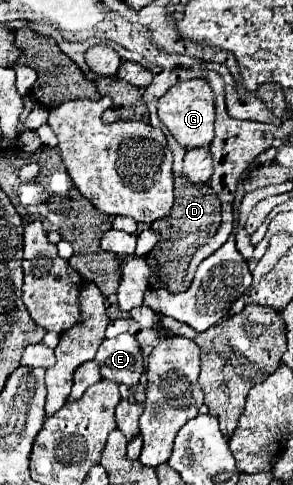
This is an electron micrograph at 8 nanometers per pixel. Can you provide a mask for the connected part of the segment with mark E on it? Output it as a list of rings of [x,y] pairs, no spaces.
[[[130,333],[106,339],[96,353],[96,361],[100,363],[104,379],[124,383],[128,387],[138,385],[138,379],[144,373],[144,355],[140,343]]]

